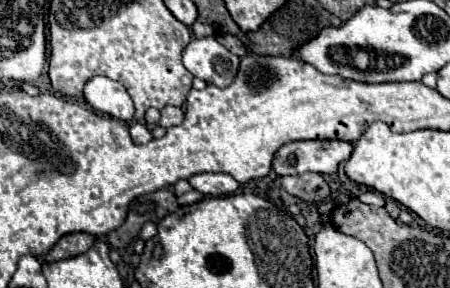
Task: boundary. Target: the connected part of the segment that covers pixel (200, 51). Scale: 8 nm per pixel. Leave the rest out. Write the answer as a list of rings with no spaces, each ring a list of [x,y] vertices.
[[[204,36],[190,40],[190,44],[184,48],[182,62],[196,78],[226,88],[238,72],[240,58],[226,50],[214,36]]]

